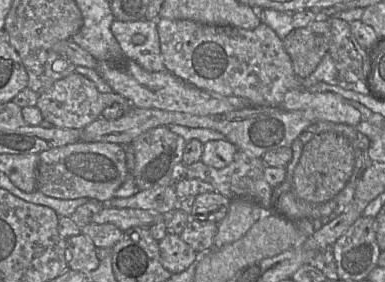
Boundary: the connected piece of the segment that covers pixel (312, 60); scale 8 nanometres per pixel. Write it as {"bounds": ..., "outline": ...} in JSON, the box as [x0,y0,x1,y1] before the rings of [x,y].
{"bounds":[283,16,330,79],"outline":[[[318,16],[303,28],[294,28],[283,39],[284,49],[299,79],[307,78],[316,69],[328,52],[330,41],[330,22],[326,16]]]}

